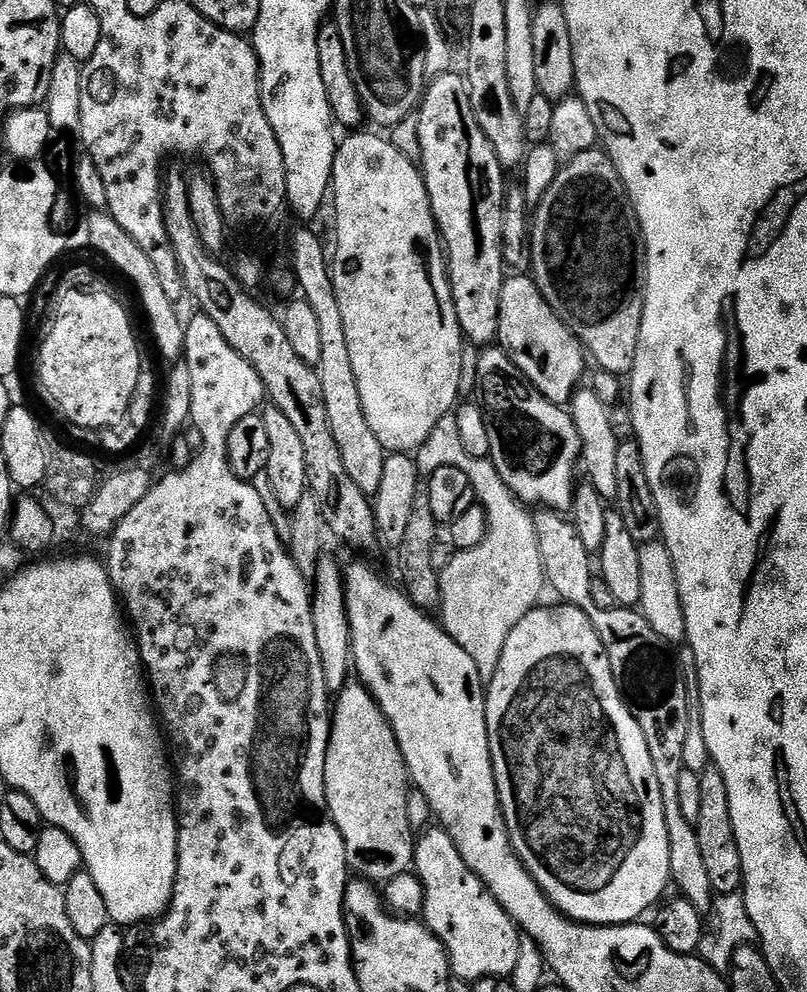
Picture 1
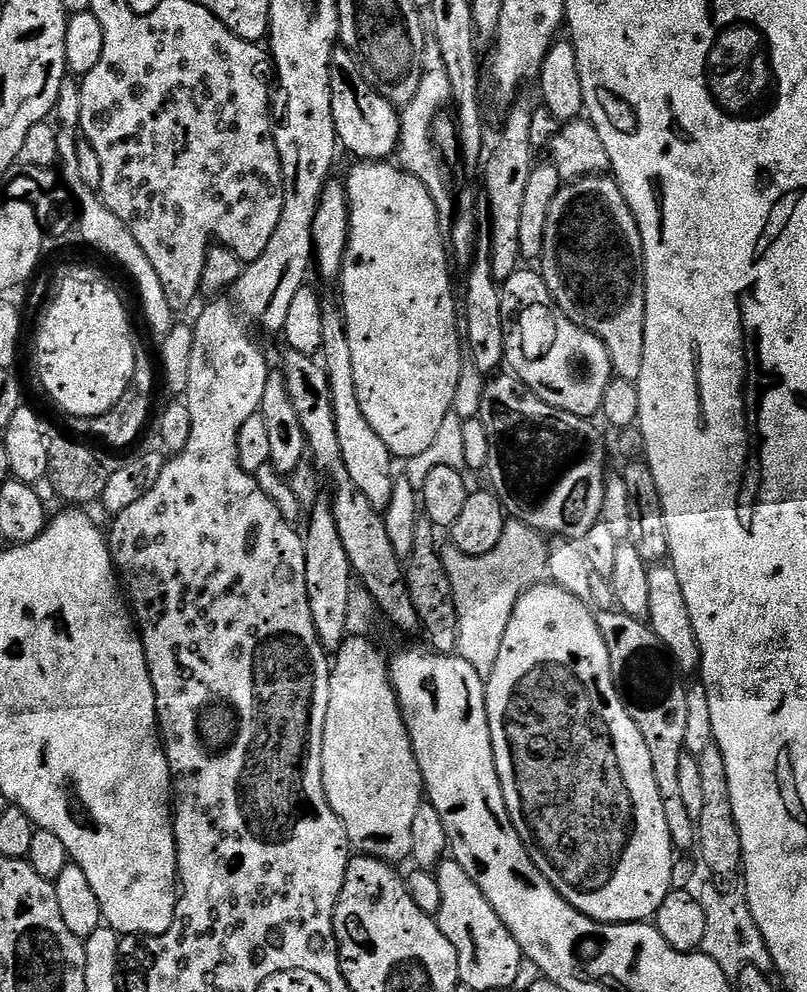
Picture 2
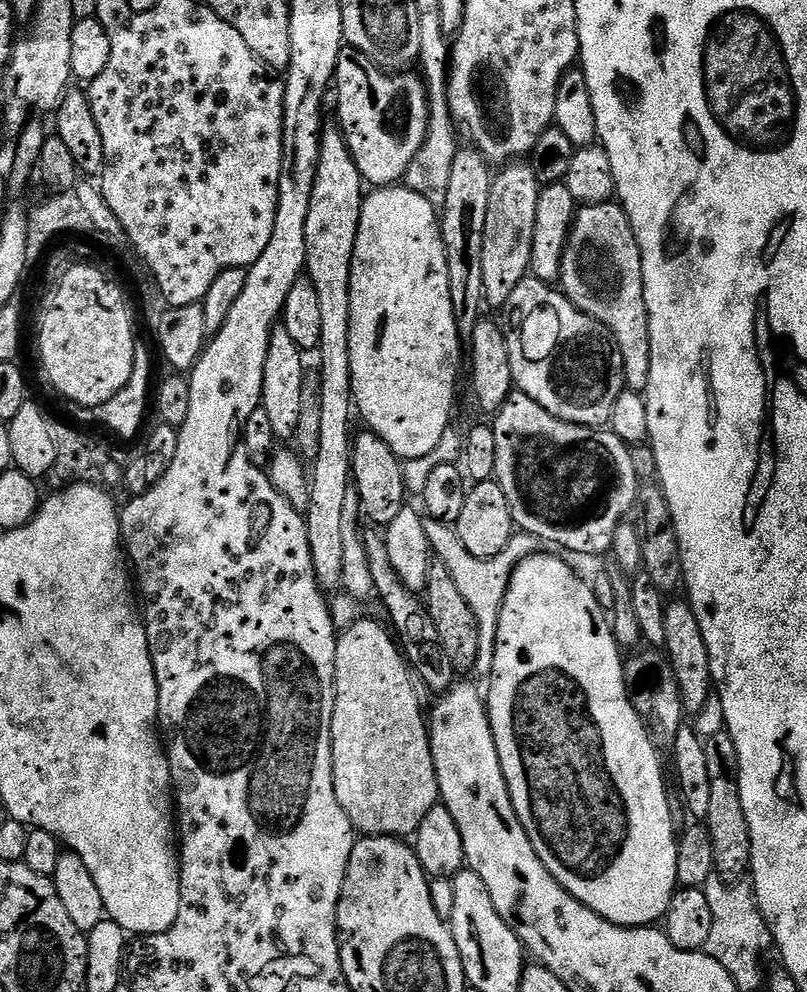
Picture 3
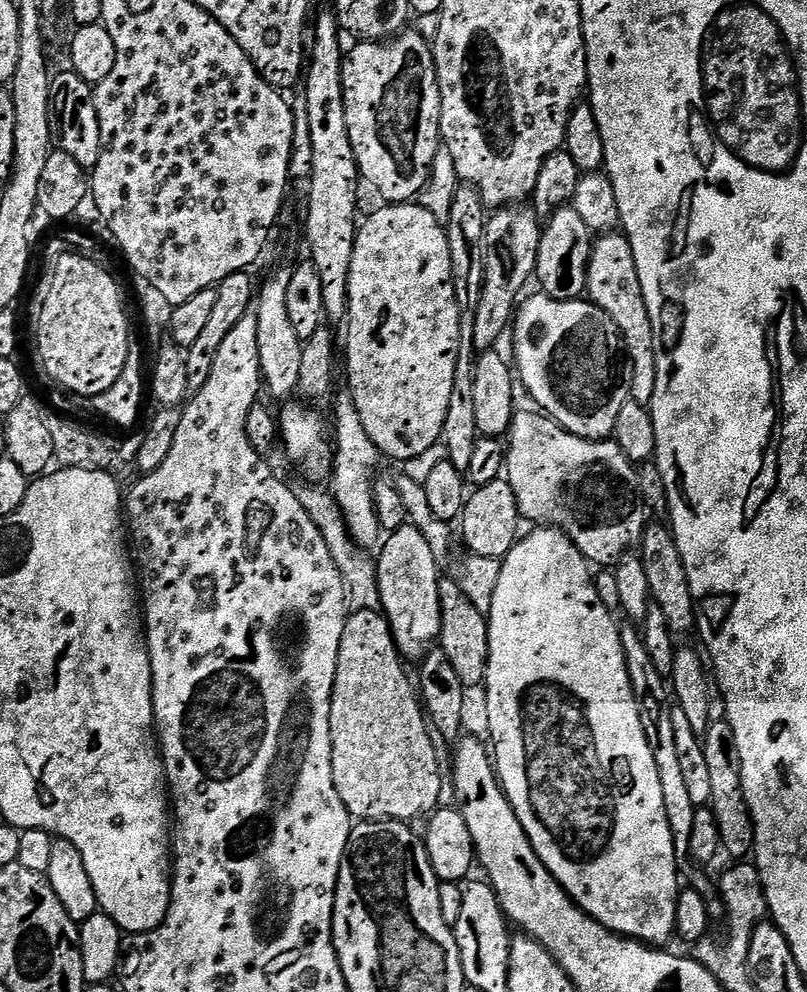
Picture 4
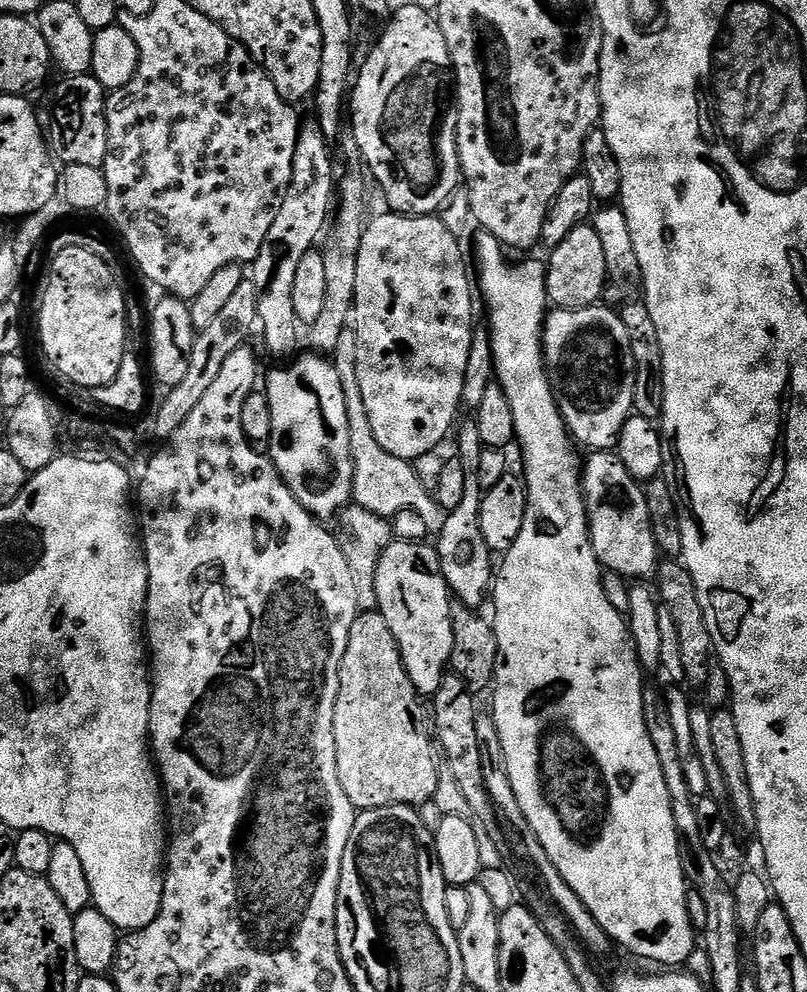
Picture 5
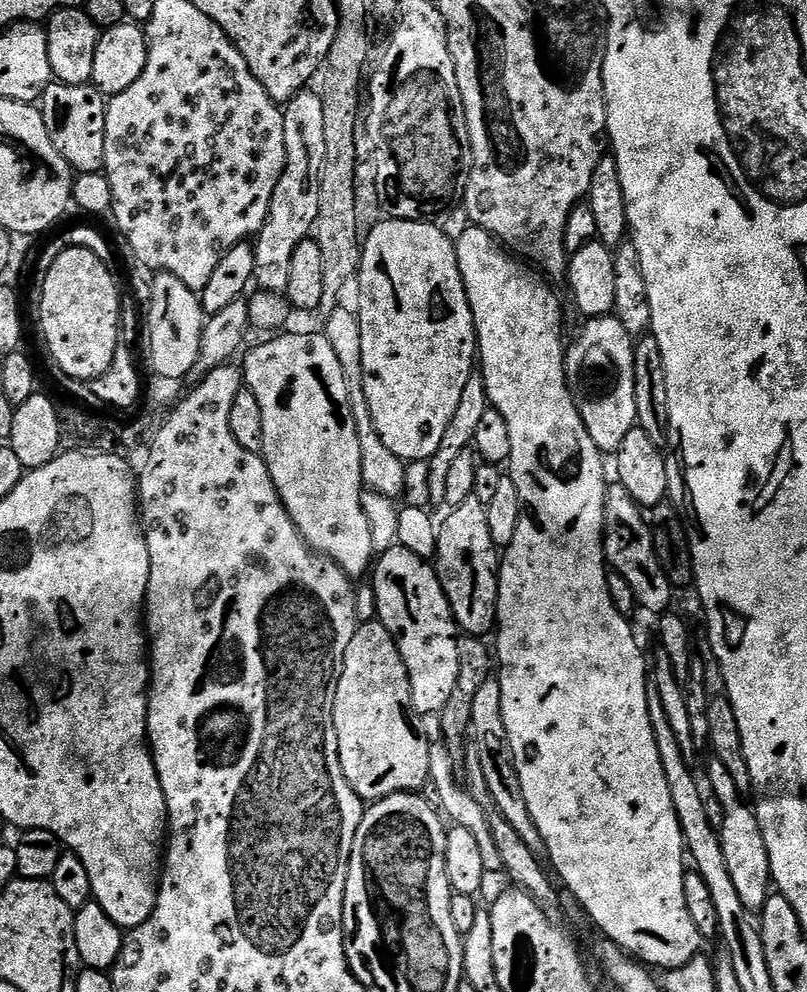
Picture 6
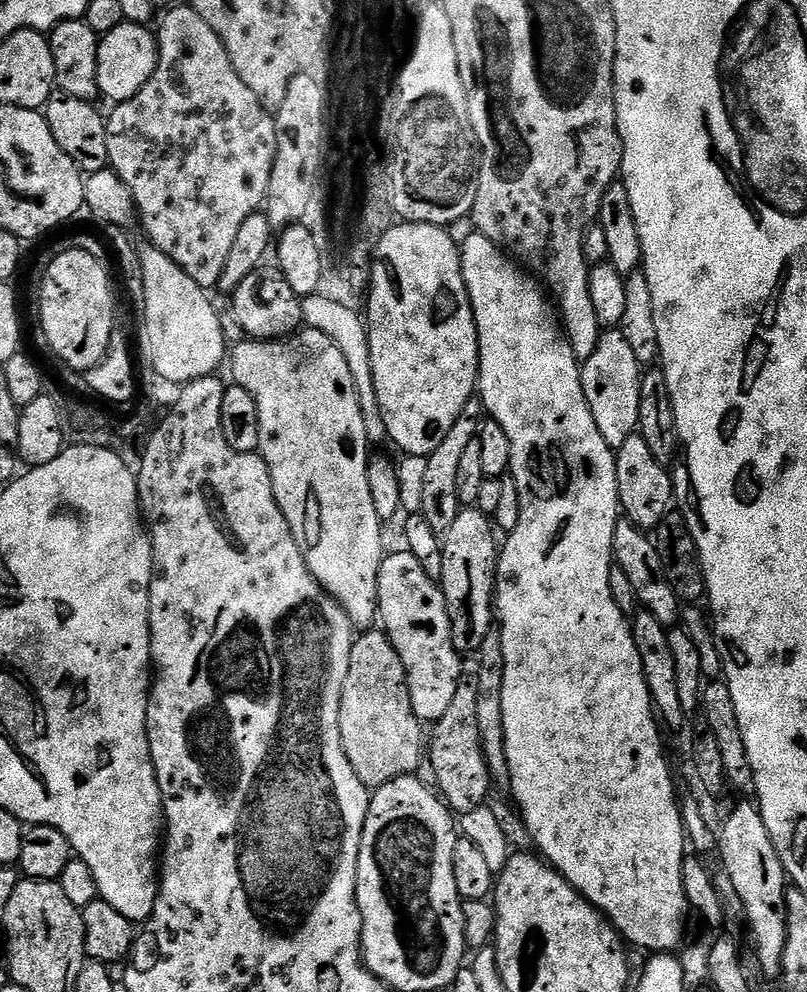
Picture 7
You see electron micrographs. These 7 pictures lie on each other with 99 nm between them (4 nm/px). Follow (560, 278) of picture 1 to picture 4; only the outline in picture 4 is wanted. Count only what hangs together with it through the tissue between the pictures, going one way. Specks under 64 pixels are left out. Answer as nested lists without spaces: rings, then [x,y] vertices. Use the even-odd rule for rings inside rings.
[[[604,234],[593,243],[592,258],[588,263],[586,296],[591,303],[597,304],[606,314],[610,314],[610,318],[618,326],[632,370],[630,399],[645,406],[651,405],[658,382],[656,328],[652,325],[654,312],[642,294],[642,282],[638,282],[638,266],[634,262],[634,250],[627,236]]]

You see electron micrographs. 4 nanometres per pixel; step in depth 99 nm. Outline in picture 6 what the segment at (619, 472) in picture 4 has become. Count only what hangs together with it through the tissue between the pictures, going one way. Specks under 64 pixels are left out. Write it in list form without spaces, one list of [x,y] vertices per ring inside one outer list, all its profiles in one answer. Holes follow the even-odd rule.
[[[619,482],[613,483],[606,494],[606,506],[604,507],[604,559],[607,567],[613,572],[622,574],[622,578],[626,578],[626,582],[630,582],[630,590],[634,590],[634,598],[643,611],[645,608],[648,612],[663,614],[673,607],[674,585],[670,582],[666,570],[662,570],[662,562],[658,562],[652,530],[653,525],[646,519],[645,513],[635,498]]]

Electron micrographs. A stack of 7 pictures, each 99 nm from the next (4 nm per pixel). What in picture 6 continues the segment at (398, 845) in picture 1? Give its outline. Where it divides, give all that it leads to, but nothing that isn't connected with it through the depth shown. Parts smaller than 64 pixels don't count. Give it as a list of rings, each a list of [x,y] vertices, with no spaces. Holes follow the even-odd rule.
[[[379,619],[357,623],[354,638],[350,638],[350,646],[346,646],[346,658],[342,662],[342,674],[338,678],[338,694],[334,698],[334,730],[338,734],[338,758],[342,762],[342,774],[346,774],[346,782],[350,782],[354,794],[358,794],[365,802],[375,802],[399,792],[419,793],[420,787],[429,783],[430,766],[434,762],[434,756],[432,756],[431,746],[428,745],[428,736],[424,733],[423,723],[425,724],[425,721],[420,713],[414,710],[406,662],[402,662],[402,654],[398,650],[396,639],[390,634],[390,630],[386,630],[386,626],[380,623]]]

